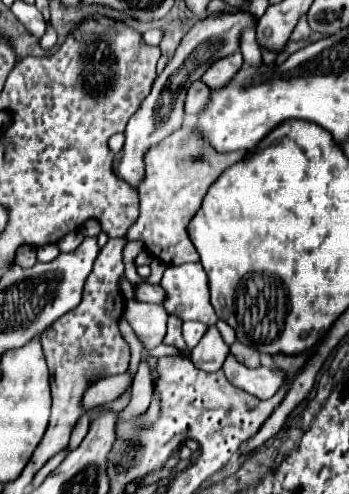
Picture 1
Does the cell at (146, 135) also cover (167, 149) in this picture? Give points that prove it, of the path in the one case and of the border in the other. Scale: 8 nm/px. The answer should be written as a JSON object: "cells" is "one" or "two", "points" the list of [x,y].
{"cells":"two","points":[[137,190],[145,178],[145,157],[150,148],[158,145],[170,134],[181,128]]}

